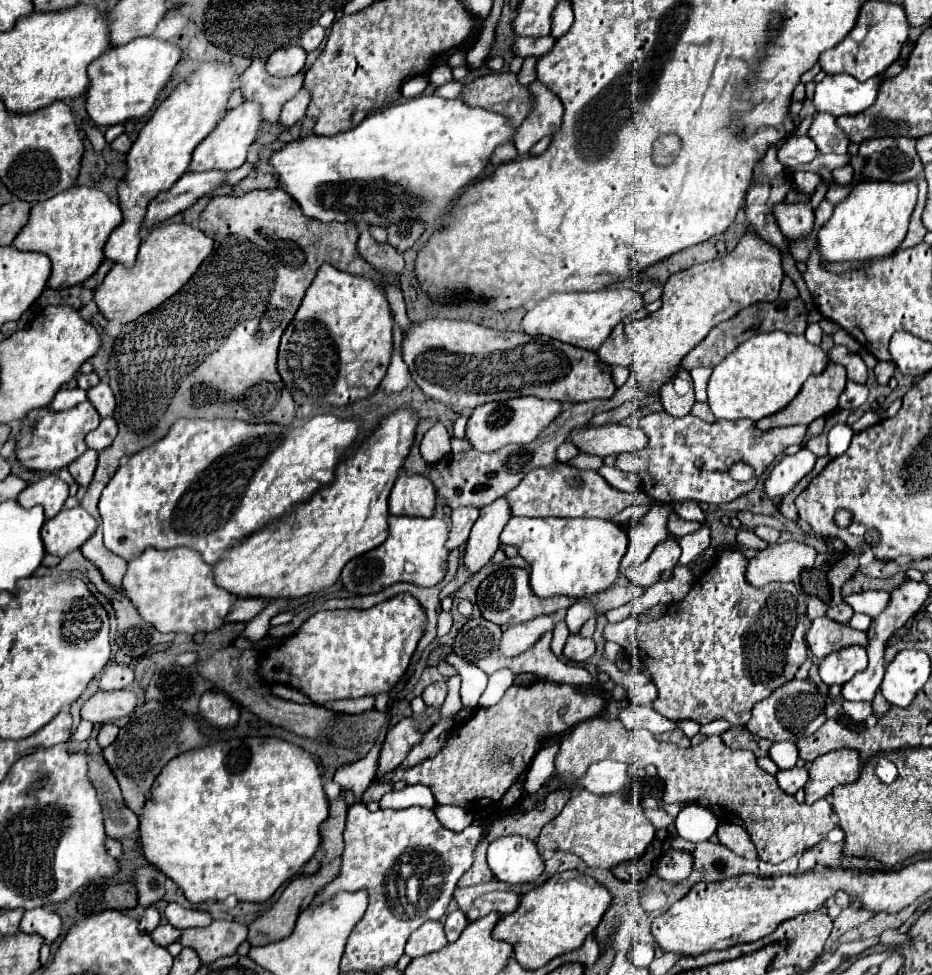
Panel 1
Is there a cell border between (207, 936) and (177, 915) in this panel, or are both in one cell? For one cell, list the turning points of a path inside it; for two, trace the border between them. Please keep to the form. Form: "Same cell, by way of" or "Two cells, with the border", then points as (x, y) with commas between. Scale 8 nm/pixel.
Two cells, with the border (182, 932), (190, 928), (208, 927), (214, 920)

